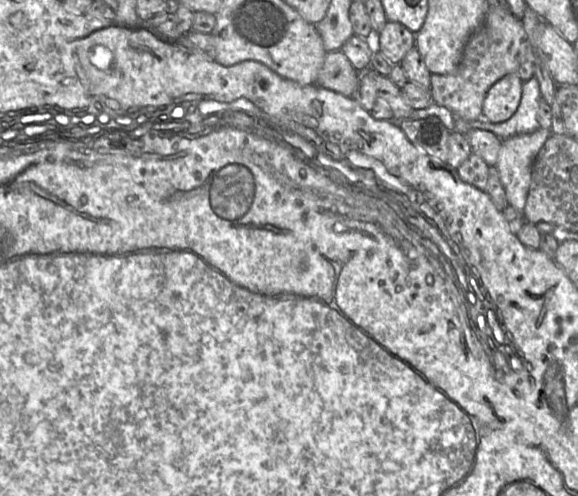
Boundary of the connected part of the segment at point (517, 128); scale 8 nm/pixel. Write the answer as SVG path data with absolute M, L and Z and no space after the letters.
M533 77L523 82L519 107L510 119L502 123L492 123L485 119L465 121L456 117L454 131L465 134L475 129L482 129L493 132L502 140L516 135L534 133L540 128L537 119L540 97L539 82Z

